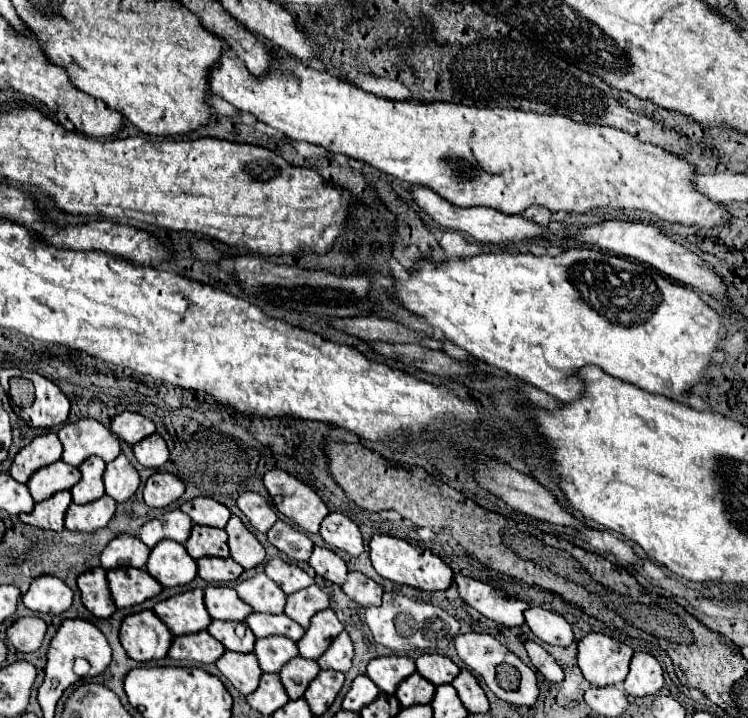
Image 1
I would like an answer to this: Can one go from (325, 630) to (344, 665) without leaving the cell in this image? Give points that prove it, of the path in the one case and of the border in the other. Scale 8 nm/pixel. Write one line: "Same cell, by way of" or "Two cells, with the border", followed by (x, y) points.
Two cells, with the border (317, 660), (327, 651), (333, 639), (344, 630)

